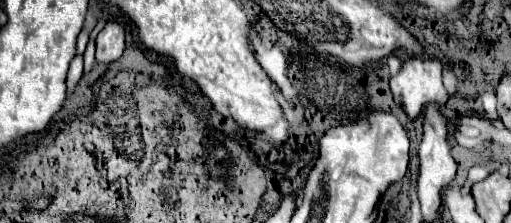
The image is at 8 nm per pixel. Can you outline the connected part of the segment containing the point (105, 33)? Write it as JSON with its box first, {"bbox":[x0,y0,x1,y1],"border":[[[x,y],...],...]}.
{"bbox":[97,22,125,64],"border":[[[107,22],[97,34],[97,62],[109,64],[117,60],[125,50],[125,26],[119,22]]]}

